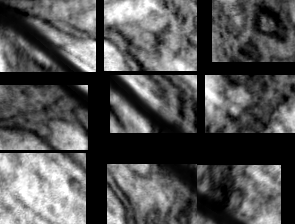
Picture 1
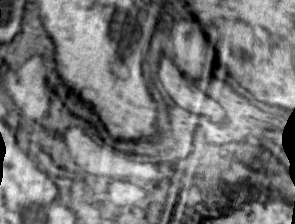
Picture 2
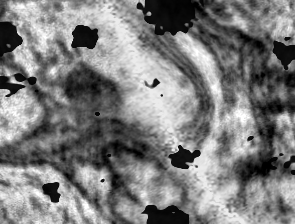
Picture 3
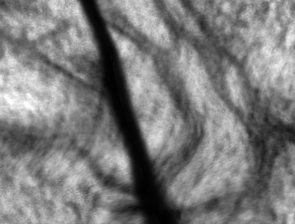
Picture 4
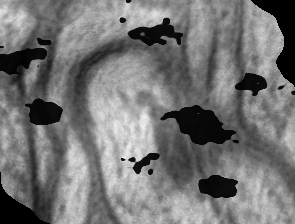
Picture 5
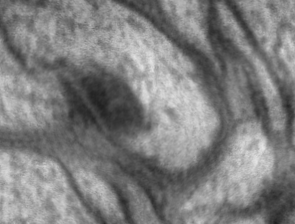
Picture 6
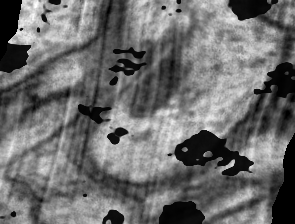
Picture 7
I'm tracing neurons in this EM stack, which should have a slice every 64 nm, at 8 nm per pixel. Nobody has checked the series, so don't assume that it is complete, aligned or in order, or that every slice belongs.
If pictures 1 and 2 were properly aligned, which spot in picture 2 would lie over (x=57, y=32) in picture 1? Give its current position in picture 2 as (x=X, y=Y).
(x=56, y=25)

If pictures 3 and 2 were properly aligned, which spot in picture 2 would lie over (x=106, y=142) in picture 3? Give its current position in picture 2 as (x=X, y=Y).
(x=164, y=71)

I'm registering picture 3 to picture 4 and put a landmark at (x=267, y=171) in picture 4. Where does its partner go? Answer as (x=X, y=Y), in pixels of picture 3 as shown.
(x=278, y=144)

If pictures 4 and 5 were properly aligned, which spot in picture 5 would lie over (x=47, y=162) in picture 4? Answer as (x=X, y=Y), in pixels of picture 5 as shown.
(x=272, y=142)

